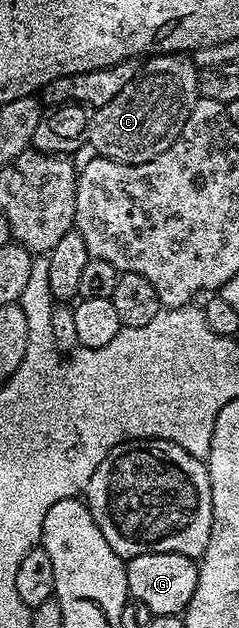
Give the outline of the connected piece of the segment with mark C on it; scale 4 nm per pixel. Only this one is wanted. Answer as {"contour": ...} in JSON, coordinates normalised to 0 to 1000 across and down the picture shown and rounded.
{"contour":[[[653,86],[594,97],[582,115],[548,126],[540,137],[490,150],[490,156],[439,162],[439,169],[377,180],[356,212],[360,228],[381,228],[402,236],[393,240],[444,255],[510,261],[603,261],[657,252],[657,245],[690,245],[690,239],[741,226],[757,207],[774,207],[774,194],[791,194],[808,169],[837,156],[833,110],[816,107],[795,88]]]}

